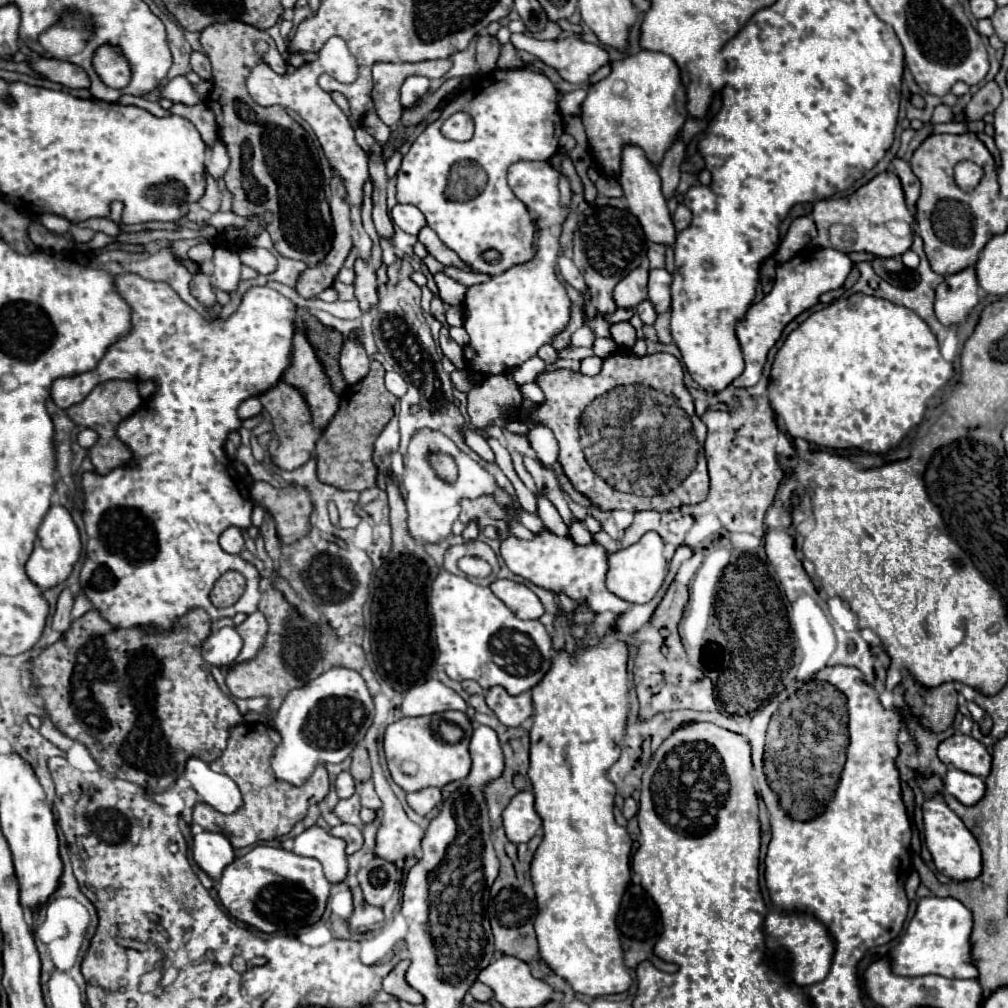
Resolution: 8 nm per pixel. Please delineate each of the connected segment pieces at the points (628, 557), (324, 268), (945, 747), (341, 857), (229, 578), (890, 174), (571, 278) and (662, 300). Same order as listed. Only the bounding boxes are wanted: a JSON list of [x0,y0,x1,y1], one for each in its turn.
[[606,531,668,603],[296,185,352,299],[938,733,992,779],[294,827,348,883],[210,571,244,607],[812,171,914,257],[558,257,584,291],[648,269,672,315]]

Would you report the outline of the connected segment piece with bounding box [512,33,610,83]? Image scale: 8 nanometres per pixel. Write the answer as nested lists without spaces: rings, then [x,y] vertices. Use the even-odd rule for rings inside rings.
[[[516,33],[516,35],[512,35],[512,43],[516,49],[524,49],[524,51],[532,53],[534,57],[538,57],[544,65],[554,67],[560,73],[560,77],[564,77],[566,81],[572,81],[572,83],[578,83],[578,81],[588,83],[590,75],[596,73],[600,67],[608,65],[608,61],[610,61],[608,51],[602,45],[592,45],[582,39],[574,39],[574,37],[556,39],[556,41],[540,41],[540,39],[532,39],[532,37]]]

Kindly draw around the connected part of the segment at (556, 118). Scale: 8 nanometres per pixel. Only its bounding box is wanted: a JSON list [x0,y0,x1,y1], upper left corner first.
[398,67,564,275]

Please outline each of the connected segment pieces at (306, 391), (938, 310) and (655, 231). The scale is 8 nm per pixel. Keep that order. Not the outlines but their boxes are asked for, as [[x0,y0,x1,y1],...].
[[282,331,338,429],[934,269,978,327],[620,147,676,247]]

